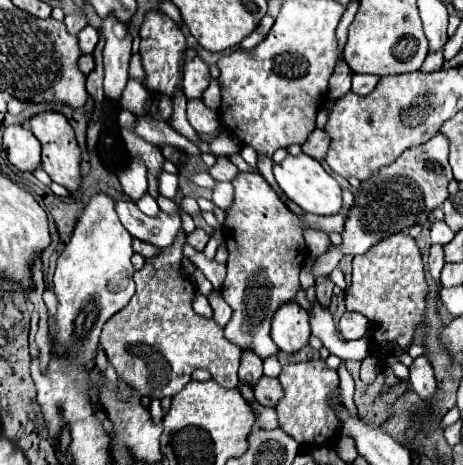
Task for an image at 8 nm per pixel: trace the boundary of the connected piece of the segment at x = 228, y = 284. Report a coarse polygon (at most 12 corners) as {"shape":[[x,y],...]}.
{"shape":[[259,173],[233,179],[225,337],[261,359],[295,299],[305,231],[341,233],[337,215],[297,215]]}

